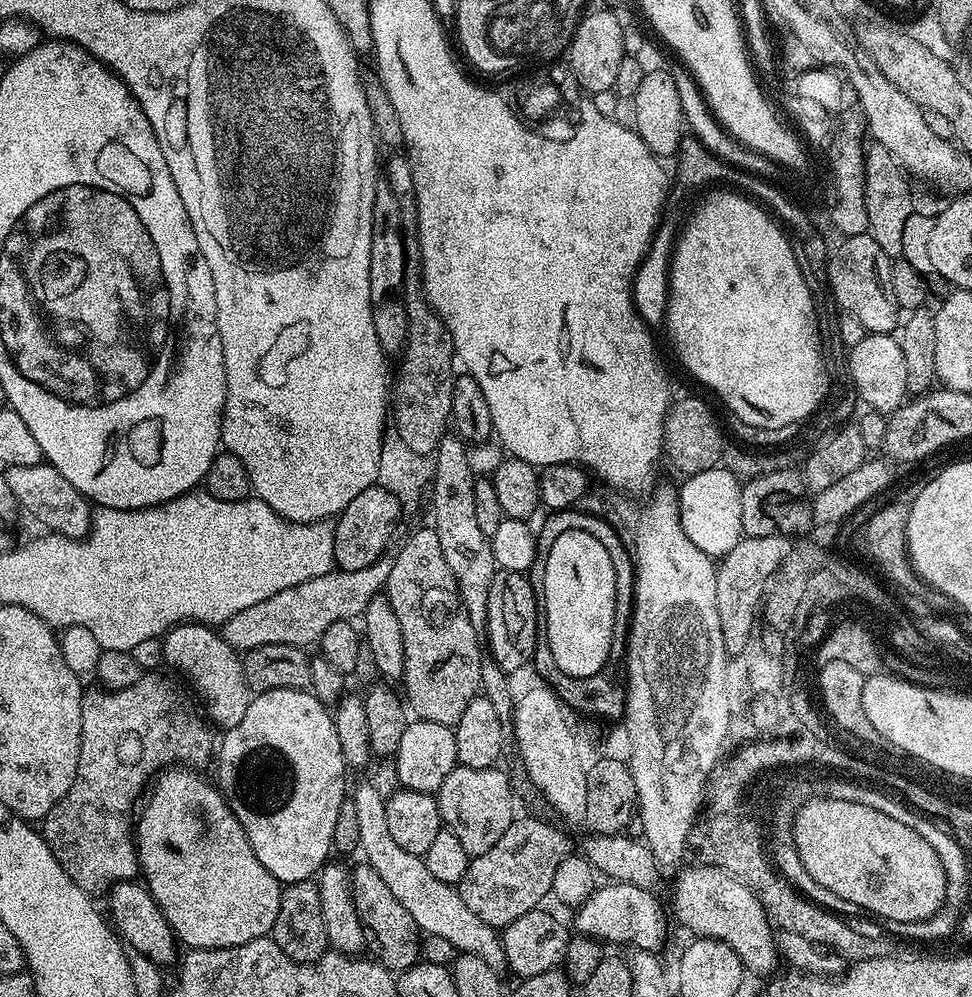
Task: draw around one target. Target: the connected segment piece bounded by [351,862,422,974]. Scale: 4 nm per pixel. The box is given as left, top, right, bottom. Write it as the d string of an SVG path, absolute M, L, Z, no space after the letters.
M365 862L359 864L357 868L351 869L352 898L367 936L367 947L370 950L372 947L371 955L379 960L389 972L393 974L405 972L406 969L413 968L421 959L421 933L406 907L394 898L389 887L382 882L378 871Z

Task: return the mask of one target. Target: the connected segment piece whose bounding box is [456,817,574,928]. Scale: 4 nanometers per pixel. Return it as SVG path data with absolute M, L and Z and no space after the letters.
M517 817L490 850L469 861L466 874L456 887L464 903L472 909L479 909L485 922L495 928L502 928L522 914L539 907L544 902L542 900L551 895L556 870L573 850L569 838L556 827L536 818Z

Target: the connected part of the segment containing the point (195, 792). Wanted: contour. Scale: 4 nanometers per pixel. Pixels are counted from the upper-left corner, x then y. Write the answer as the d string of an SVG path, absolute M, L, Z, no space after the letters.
M168 766L151 781L134 820L138 872L154 902L158 902L162 918L185 949L242 946L271 933L274 918L278 918L282 885L258 862L258 854L254 854L246 830L230 810L224 793L211 779L196 772L192 766Z

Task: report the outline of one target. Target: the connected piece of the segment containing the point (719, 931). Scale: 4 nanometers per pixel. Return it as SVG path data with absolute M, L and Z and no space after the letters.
M697 863L695 867L681 867L675 873L677 876L676 885L672 888L672 904L681 926L689 928L693 937L726 942L726 946L738 954L749 973L775 973L776 960L778 964L777 933L762 902L758 902L753 892L726 869L702 863Z

